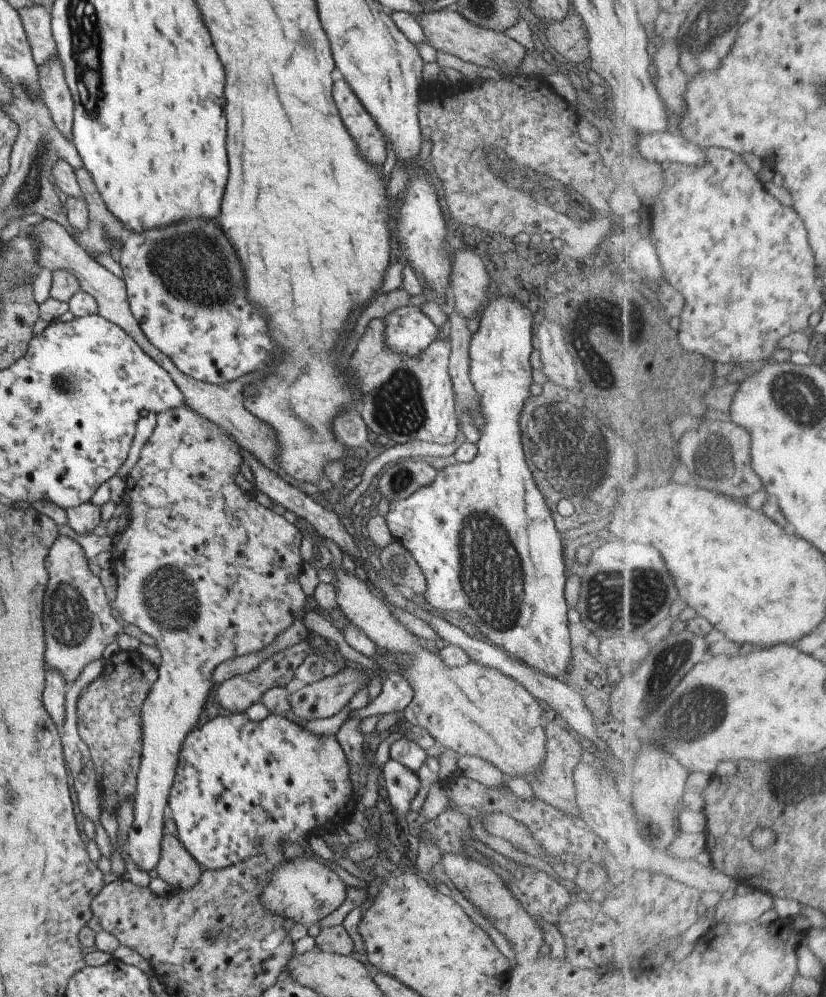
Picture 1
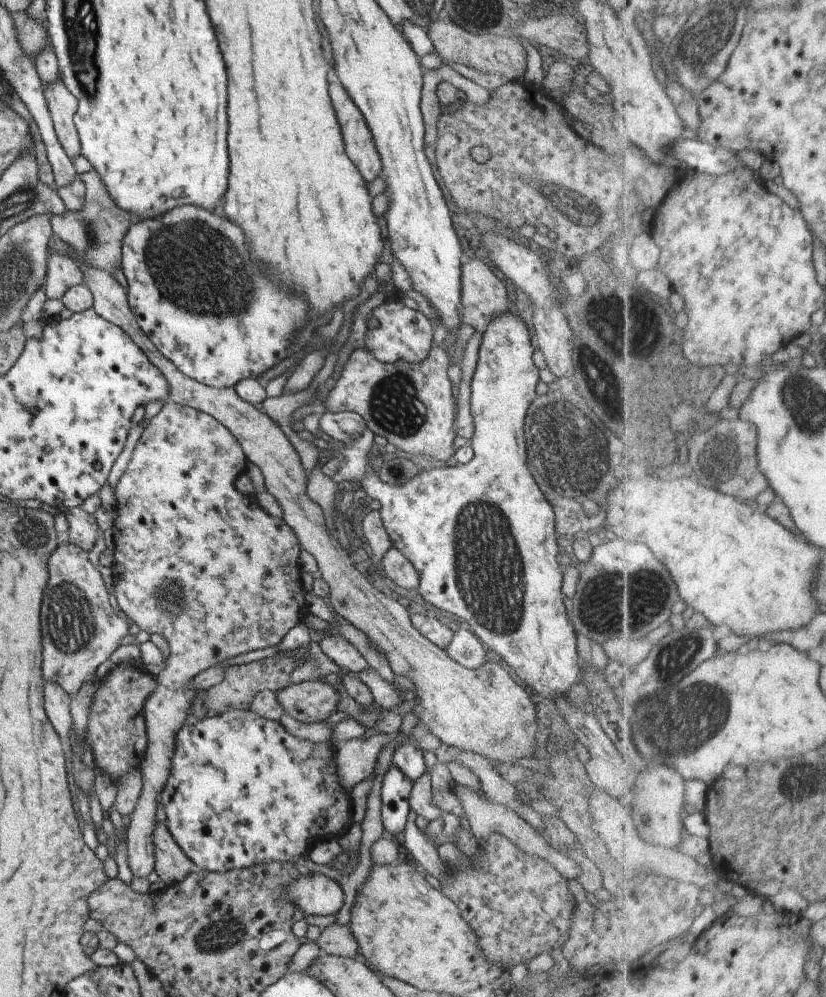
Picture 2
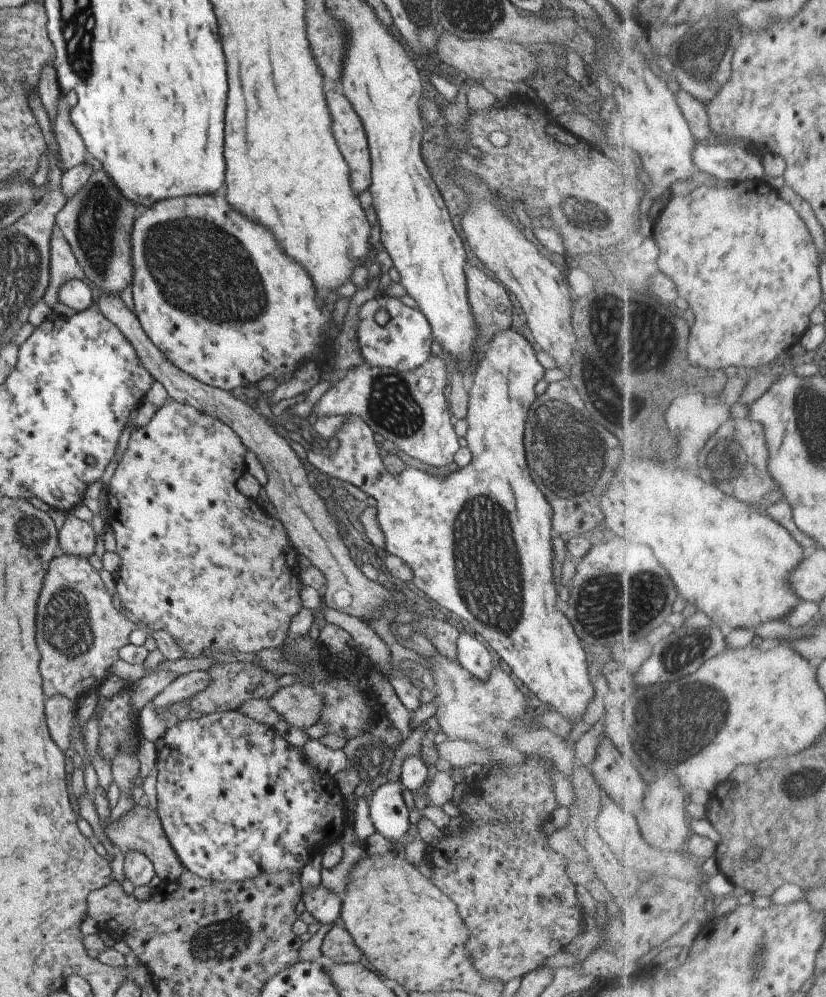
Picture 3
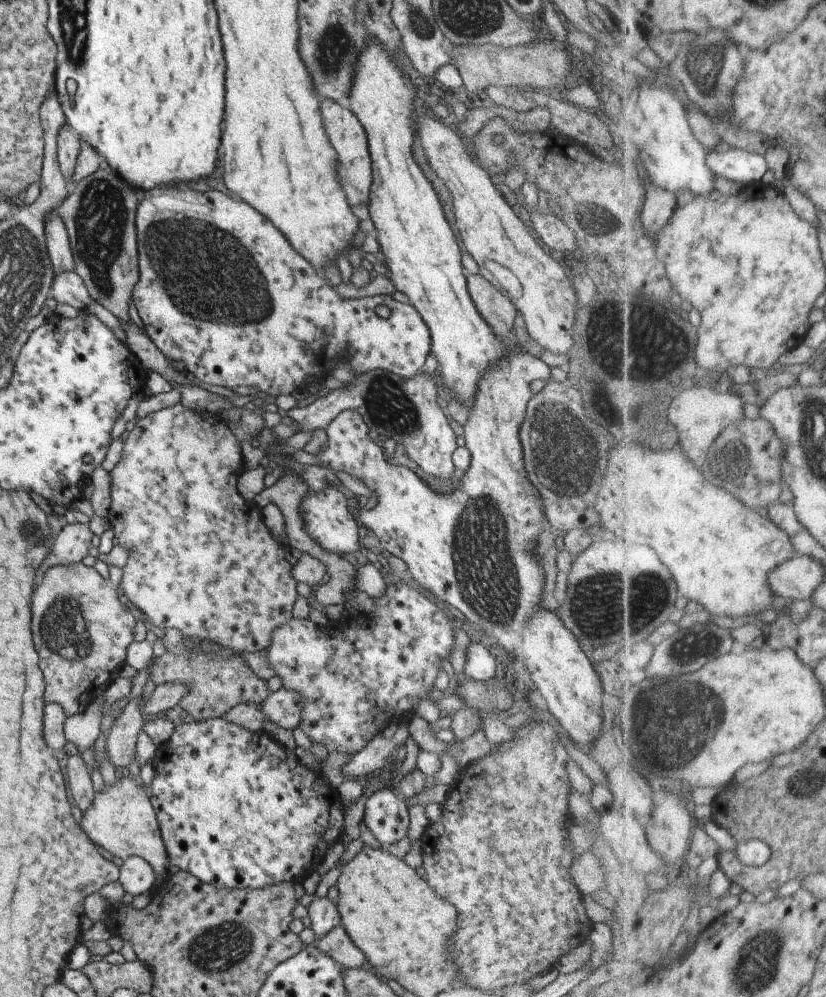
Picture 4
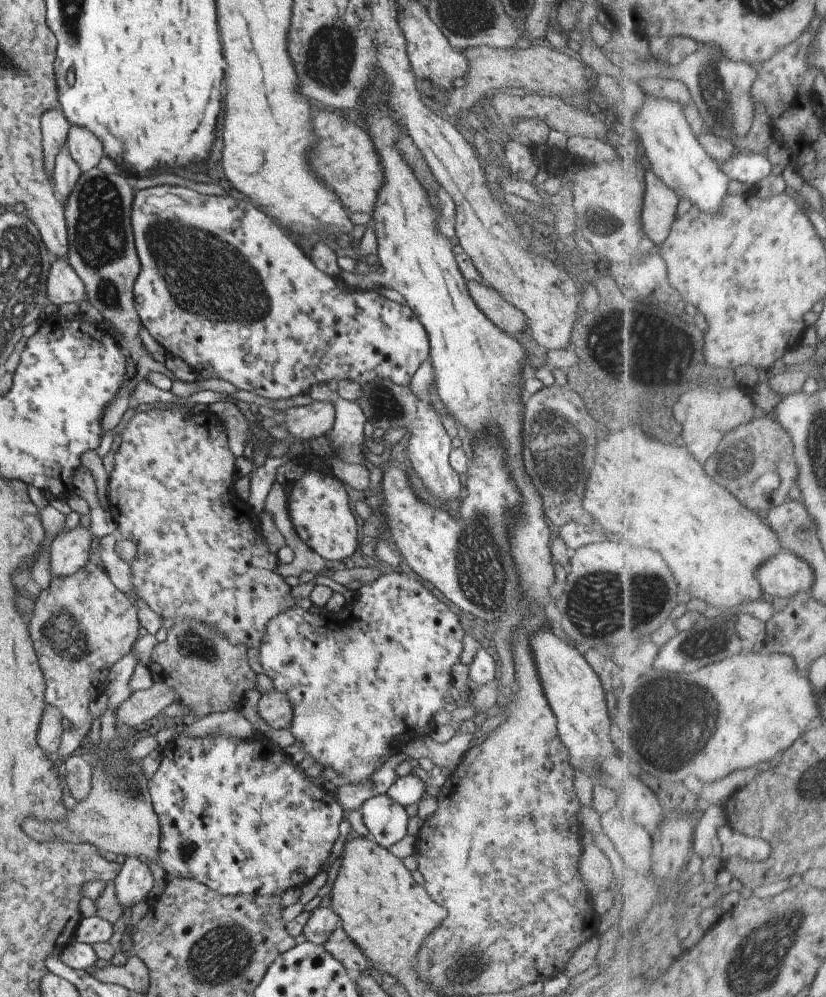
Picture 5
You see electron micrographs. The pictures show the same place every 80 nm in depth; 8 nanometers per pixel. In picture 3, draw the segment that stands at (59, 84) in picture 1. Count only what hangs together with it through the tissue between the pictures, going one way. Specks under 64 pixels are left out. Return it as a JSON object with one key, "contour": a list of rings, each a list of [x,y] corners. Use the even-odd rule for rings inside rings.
{"contour":[[[73,90],[61,93],[56,102],[55,116],[52,120],[52,130],[56,138],[60,164],[65,170],[81,164],[86,158],[86,150],[81,137],[69,118],[69,111],[76,106],[77,96]]]}

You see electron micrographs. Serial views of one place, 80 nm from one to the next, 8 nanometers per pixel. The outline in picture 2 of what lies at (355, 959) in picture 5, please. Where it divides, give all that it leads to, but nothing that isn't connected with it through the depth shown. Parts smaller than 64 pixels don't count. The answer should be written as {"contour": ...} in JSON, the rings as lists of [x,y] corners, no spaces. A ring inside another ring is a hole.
{"contour":[[[347,925],[325,927],[315,941],[321,954],[353,959],[357,952],[358,944]]]}

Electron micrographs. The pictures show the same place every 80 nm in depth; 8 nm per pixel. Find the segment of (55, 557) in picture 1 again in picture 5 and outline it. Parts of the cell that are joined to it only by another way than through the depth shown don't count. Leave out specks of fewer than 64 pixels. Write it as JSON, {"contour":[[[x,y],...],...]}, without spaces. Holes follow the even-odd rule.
{"contour":[[[93,559],[81,566],[75,574],[52,578],[48,588],[39,591],[33,616],[29,618],[27,628],[45,681],[45,704],[55,707],[59,716],[65,717],[70,722],[70,728],[66,731],[62,730],[57,750],[59,755],[73,754],[75,749],[79,748],[83,738],[87,737],[93,720],[93,716],[89,714],[89,704],[93,700],[103,698],[109,670],[119,658],[123,658],[129,652],[139,638],[140,626],[136,611],[137,608],[132,600],[113,586],[104,568]]]}

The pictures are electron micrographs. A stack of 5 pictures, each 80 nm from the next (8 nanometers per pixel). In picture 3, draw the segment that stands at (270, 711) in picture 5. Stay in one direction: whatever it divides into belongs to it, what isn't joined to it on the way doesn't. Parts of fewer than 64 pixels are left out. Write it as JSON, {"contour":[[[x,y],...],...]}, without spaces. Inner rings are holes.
{"contour":[[[297,681],[277,689],[268,698],[268,705],[277,712],[280,719],[305,729],[320,720],[324,700],[311,685]]]}

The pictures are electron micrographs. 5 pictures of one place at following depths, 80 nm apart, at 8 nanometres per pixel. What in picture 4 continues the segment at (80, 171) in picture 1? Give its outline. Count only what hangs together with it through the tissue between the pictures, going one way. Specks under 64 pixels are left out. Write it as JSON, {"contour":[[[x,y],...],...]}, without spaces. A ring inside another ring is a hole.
{"contour":[[[97,169],[73,184],[68,195],[56,208],[56,214],[68,234],[68,243],[75,263],[74,273],[83,281],[91,300],[109,310],[119,321],[129,321],[126,312],[127,300],[131,298],[133,285],[138,279],[138,254],[134,231],[134,216],[138,201],[138,194],[123,179],[111,171]]]}

